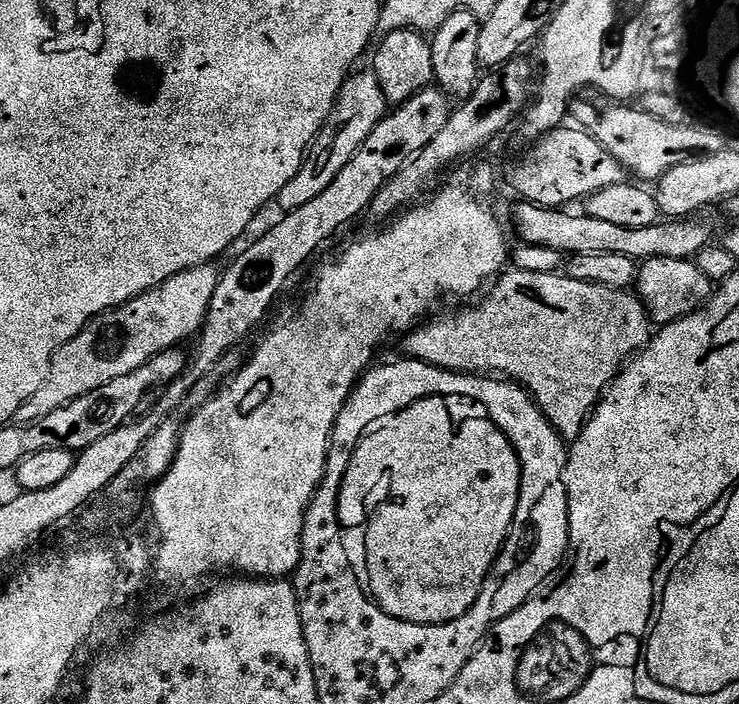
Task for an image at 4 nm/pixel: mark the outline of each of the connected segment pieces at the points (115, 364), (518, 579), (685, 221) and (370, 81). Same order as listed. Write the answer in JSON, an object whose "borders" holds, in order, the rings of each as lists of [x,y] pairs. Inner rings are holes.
{"borders":[[[[199,264],[196,268],[174,274],[166,282],[162,282],[162,286],[90,321],[73,340],[66,342],[66,346],[58,350],[58,354],[54,354],[54,362],[50,366],[50,374],[46,374],[46,382],[42,382],[42,390],[38,390],[38,394],[34,394],[34,398],[30,398],[30,402],[26,402],[22,410],[18,410],[16,420],[21,424],[29,424],[31,420],[50,414],[50,410],[64,408],[74,402],[74,398],[82,398],[82,394],[98,390],[98,386],[106,386],[106,382],[114,382],[114,378],[122,378],[138,370],[138,366],[150,362],[150,358],[154,358],[159,352],[177,347],[184,342],[180,340],[186,339],[187,336],[195,337],[204,325],[210,298],[214,298],[214,290],[221,278],[221,273],[215,272],[214,269],[212,264]]],[[[563,480],[554,482],[552,486],[544,488],[544,492],[536,498],[535,504],[531,504],[529,509],[526,510],[526,516],[517,521],[515,529],[509,532],[506,544],[507,546],[500,552],[500,557],[504,560],[510,557],[509,566],[497,566],[488,574],[487,587],[489,590],[486,598],[490,602],[491,618],[494,622],[514,614],[514,610],[518,610],[524,603],[537,595],[543,589],[540,587],[559,570],[560,563],[563,560],[565,563],[566,557],[569,555],[568,491]]],[[[527,202],[517,203],[512,212],[512,224],[523,243],[530,246],[550,246],[565,257],[571,258],[582,254],[626,254],[637,262],[662,258],[692,260],[707,244],[713,243],[716,228],[704,218],[668,218],[641,228],[618,226],[614,222],[602,222],[587,214],[575,216],[572,210],[543,208]]],[[[371,70],[360,71],[353,71],[345,80],[327,124],[318,133],[304,158],[302,170],[298,170],[298,174],[294,174],[292,181],[280,191],[278,205],[280,204],[281,213],[287,214],[306,206],[306,202],[314,202],[314,198],[318,198],[318,194],[322,194],[322,190],[326,190],[326,186],[330,186],[334,178],[338,178],[342,166],[346,166],[350,158],[354,158],[362,142],[370,138],[370,130],[374,130],[379,120],[384,119],[386,101],[378,86],[376,73]]]]}

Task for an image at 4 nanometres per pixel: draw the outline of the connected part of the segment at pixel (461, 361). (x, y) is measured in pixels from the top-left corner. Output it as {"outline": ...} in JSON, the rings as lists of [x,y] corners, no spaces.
{"outline":[[[508,270],[491,288],[492,293],[481,304],[460,308],[457,312],[444,312],[441,316],[433,315],[413,328],[403,337],[403,355],[457,374],[495,374],[507,378],[531,394],[565,442],[577,440],[605,388],[654,335],[654,325],[648,319],[644,303],[631,291],[578,282],[555,272],[538,274]]]}

